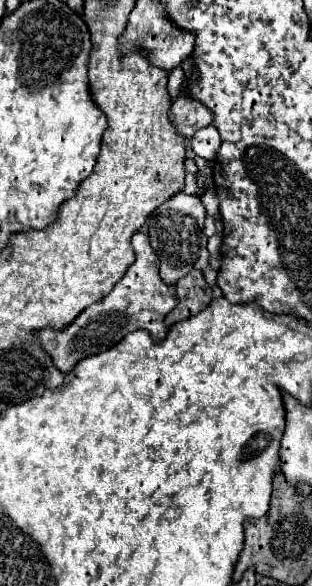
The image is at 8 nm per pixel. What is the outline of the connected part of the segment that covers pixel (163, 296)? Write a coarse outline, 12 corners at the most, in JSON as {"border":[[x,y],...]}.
{"border":[[146,232],[136,262],[62,332],[38,332],[66,374],[126,334],[160,342],[178,304],[158,276]]}

